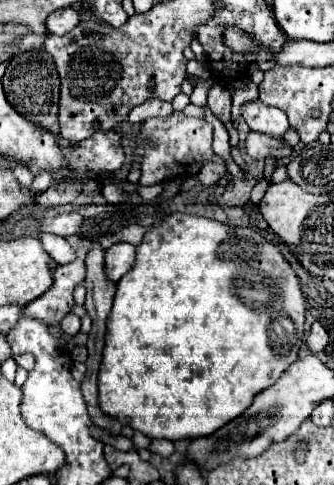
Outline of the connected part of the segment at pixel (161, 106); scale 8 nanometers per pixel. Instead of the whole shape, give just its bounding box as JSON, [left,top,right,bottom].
[127,98,173,122]

